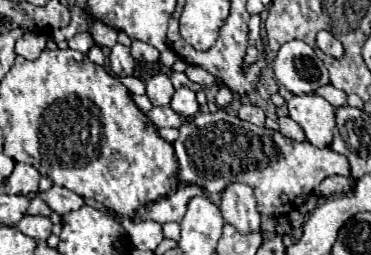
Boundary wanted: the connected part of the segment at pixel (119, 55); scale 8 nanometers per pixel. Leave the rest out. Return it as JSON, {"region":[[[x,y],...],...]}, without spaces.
{"region":[[[116,44],[110,54],[110,70],[118,76],[130,76],[134,72],[134,58],[128,46]]]}

